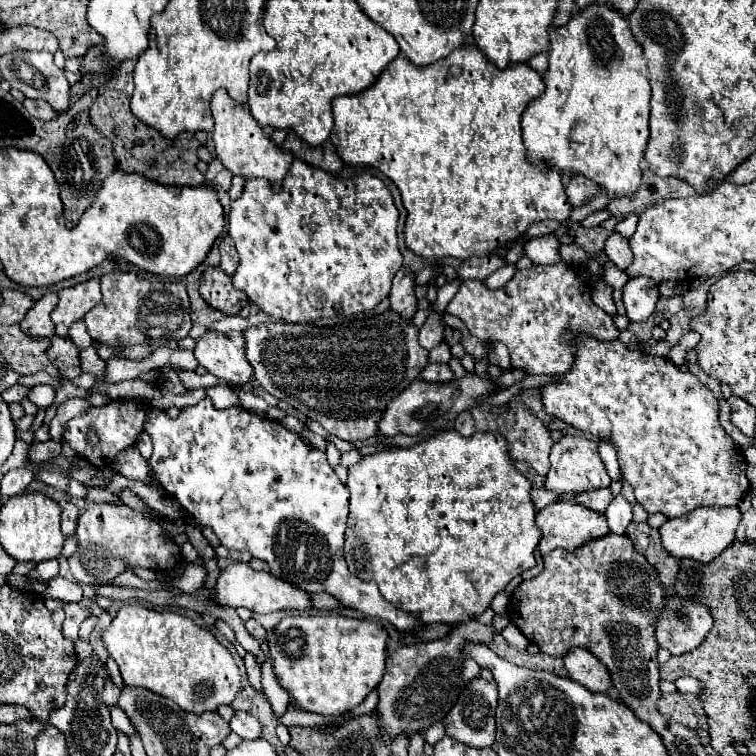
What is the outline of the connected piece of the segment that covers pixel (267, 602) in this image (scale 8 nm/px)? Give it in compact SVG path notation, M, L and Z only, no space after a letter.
M229 564L219 572L219 578L215 582L213 602L227 608L247 608L255 614L271 614L277 610L309 610L311 600L309 594L303 590L297 590L289 586L287 582L281 582L273 578L269 572L257 572L249 564Z

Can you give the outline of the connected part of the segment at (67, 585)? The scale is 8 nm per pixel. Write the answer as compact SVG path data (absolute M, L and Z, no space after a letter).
M55 576L49 580L49 586L43 592L43 598L55 598L61 602L79 602L83 598L81 586L63 578L63 576Z

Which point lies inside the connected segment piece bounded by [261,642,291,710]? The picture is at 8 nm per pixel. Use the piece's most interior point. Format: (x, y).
(279, 699)

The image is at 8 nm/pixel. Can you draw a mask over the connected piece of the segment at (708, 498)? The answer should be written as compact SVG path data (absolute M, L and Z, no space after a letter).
M563 332L561 342L575 344L575 362L569 372L559 376L559 380L539 388L543 408L575 430L593 434L599 440L609 440L615 446L621 476L633 486L637 502L647 514L661 512L671 520L701 506L737 506L739 500L747 496L751 486L745 476L745 456L721 428L717 398L697 376L677 370L669 358L651 356L643 350L629 350L619 340L599 342L587 334Z

